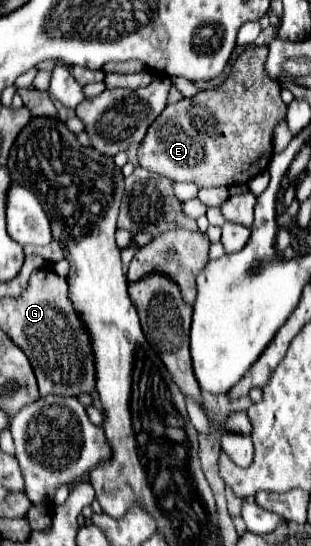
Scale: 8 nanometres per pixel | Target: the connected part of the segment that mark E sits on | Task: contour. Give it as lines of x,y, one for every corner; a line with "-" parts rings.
248,46
234,62
230,76
212,90
204,90
194,98
168,104
152,122
138,148
138,166
168,176
174,182
194,182
198,188
246,184
254,176
268,170
272,158
272,130
286,116
286,104
280,100
276,80
266,74
266,46

